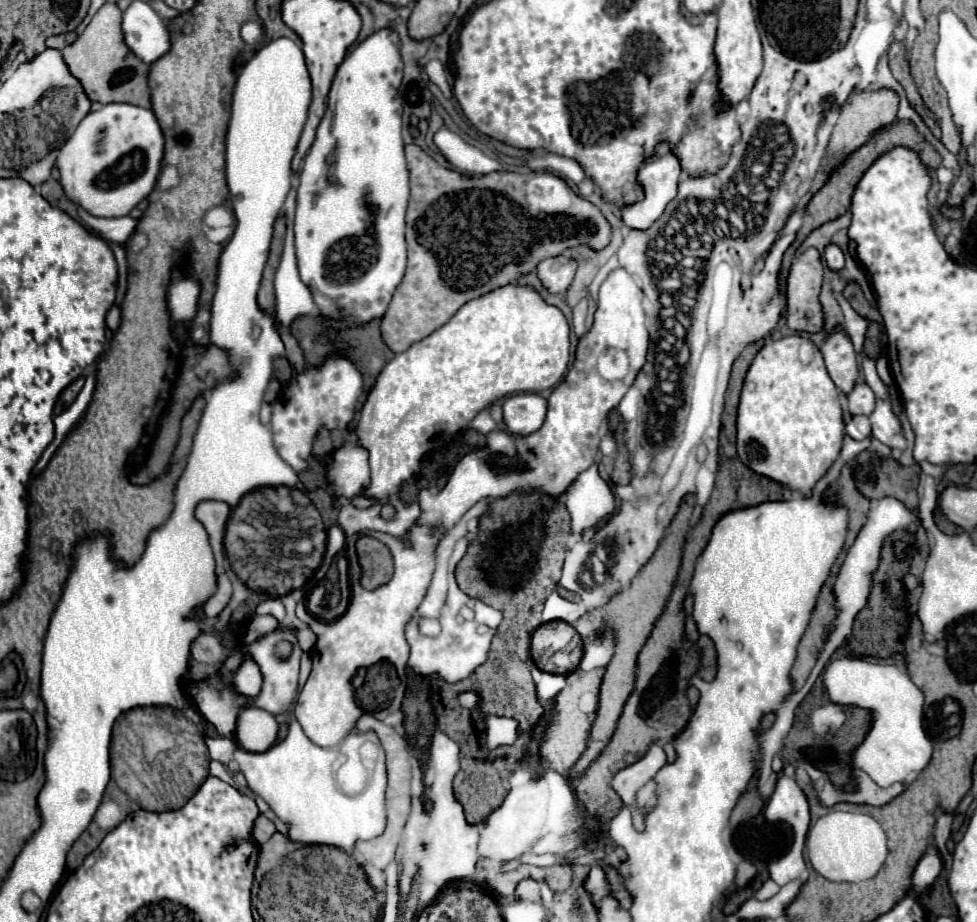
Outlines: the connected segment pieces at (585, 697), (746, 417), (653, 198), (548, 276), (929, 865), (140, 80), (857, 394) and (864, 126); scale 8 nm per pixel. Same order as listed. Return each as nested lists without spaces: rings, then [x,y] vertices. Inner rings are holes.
[[[578,668],[568,674],[566,688],[558,694],[556,704],[546,718],[544,736],[542,736],[542,742],[538,748],[542,762],[548,764],[550,770],[566,774],[574,766],[574,762],[580,758],[580,754],[584,752],[586,736],[590,732],[590,724],[592,724],[594,712],[598,708],[598,688],[600,688],[600,680],[602,680],[602,672],[604,672],[604,668],[596,668],[592,672],[584,672]]]
[[[792,334],[792,336],[784,336],[780,340],[768,340],[760,352],[756,354],[752,366],[748,368],[748,374],[746,374],[746,380],[744,380],[744,388],[742,388],[742,394],[740,394],[740,406],[738,406],[738,456],[740,460],[752,468],[754,472],[762,474],[762,476],[768,476],[780,484],[786,484],[790,490],[800,490],[804,492],[806,496],[810,496],[810,490],[812,486],[822,478],[822,474],[830,468],[830,464],[838,458],[840,454],[840,446],[842,446],[842,436],[844,436],[844,420],[842,420],[842,408],[840,408],[840,398],[838,398],[838,388],[834,386],[834,382],[830,380],[826,368],[824,368],[824,360],[822,360],[822,354],[818,350],[818,346],[814,348],[814,344],[800,336],[800,334]]]
[[[668,150],[666,154],[654,158],[654,160],[648,162],[646,166],[642,166],[640,172],[638,172],[638,182],[640,182],[642,188],[644,188],[644,200],[622,206],[622,210],[620,210],[620,214],[622,214],[622,224],[624,224],[626,228],[632,228],[632,230],[646,230],[646,228],[650,228],[650,226],[658,220],[658,216],[664,212],[664,208],[668,206],[668,202],[678,194],[680,172],[682,172],[680,158],[678,158],[672,150]]]
[[[564,254],[556,258],[546,258],[538,264],[538,276],[552,294],[564,292],[572,284],[576,270],[578,270],[576,260]]]
[[[928,848],[926,854],[920,858],[916,870],[914,870],[914,878],[912,878],[912,888],[916,892],[924,892],[932,886],[934,878],[940,874],[942,870],[942,860],[938,856],[936,848]]]
[[[104,4],[86,26],[86,30],[76,38],[74,44],[62,50],[62,58],[70,70],[70,74],[82,84],[90,102],[126,102],[142,108],[150,108],[150,92],[148,92],[148,66],[142,64],[124,44],[122,40],[122,12],[116,4]],[[142,88],[142,102],[140,102]]]
[[[856,384],[848,394],[848,412],[868,416],[874,410],[874,400],[874,392],[868,384]]]
[[[892,90],[860,92],[860,94],[850,96],[848,102],[840,108],[840,116],[838,116],[838,122],[834,126],[834,136],[830,138],[826,158],[822,160],[822,168],[818,170],[818,174],[812,182],[810,194],[816,194],[828,182],[830,172],[838,170],[852,152],[856,152],[862,144],[866,144],[866,140],[870,140],[870,136],[874,136],[874,132],[878,132],[882,128],[888,128],[894,122],[896,112],[898,112],[898,94],[892,92]]]

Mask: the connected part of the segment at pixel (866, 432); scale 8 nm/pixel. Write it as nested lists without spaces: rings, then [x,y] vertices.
[[[852,416],[852,420],[846,424],[846,434],[854,440],[864,440],[870,436],[870,422],[866,416]]]

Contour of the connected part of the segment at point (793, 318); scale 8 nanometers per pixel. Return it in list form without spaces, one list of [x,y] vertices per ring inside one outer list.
[[[808,248],[792,260],[786,280],[788,326],[796,332],[818,332],[822,328],[822,308],[818,302],[822,286],[822,256]]]

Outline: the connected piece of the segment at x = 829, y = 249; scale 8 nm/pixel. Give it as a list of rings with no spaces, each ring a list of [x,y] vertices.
[[[834,242],[826,244],[826,248],[824,248],[824,260],[826,260],[826,264],[832,270],[840,270],[844,266],[844,252],[842,252],[842,248],[838,244],[834,244]]]

